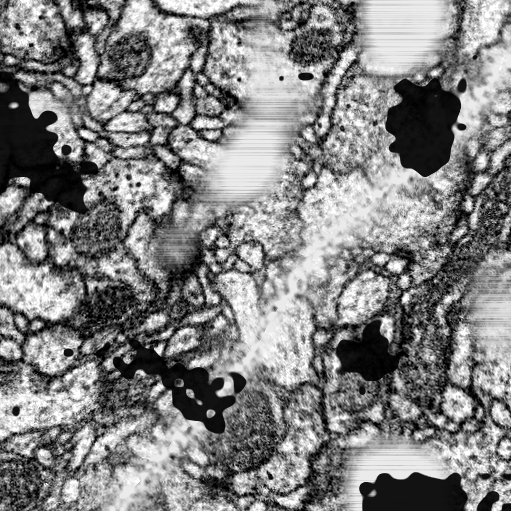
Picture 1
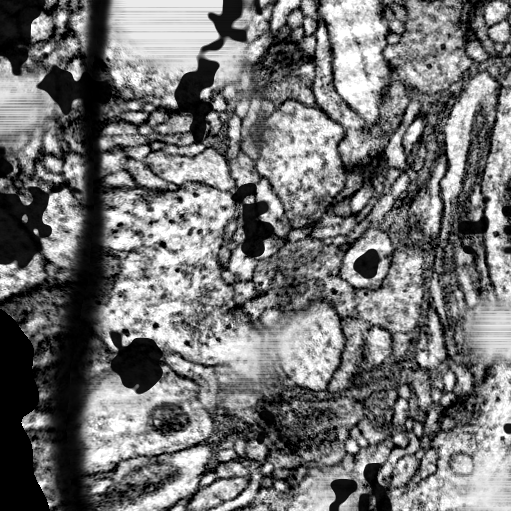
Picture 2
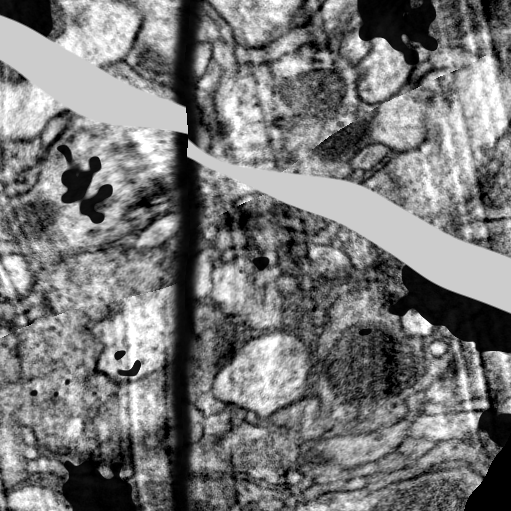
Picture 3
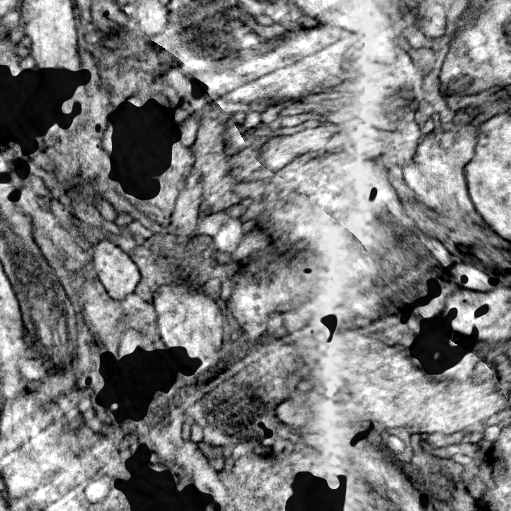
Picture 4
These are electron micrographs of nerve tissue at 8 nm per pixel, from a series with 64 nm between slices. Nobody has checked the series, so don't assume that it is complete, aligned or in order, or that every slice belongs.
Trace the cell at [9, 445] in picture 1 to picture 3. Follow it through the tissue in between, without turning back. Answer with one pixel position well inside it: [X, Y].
[506, 150]

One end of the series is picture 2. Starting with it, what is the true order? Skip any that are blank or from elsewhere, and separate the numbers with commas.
2, 4, 3, 1

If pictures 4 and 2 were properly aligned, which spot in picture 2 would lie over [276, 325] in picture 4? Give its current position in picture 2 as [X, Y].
[225, 373]

